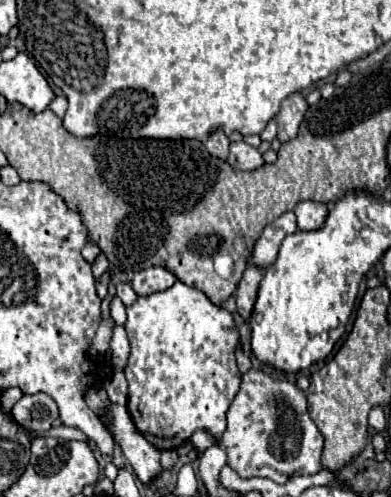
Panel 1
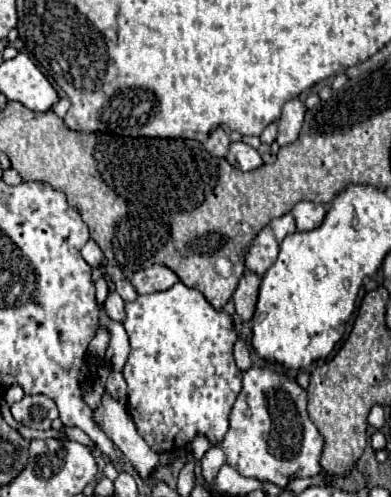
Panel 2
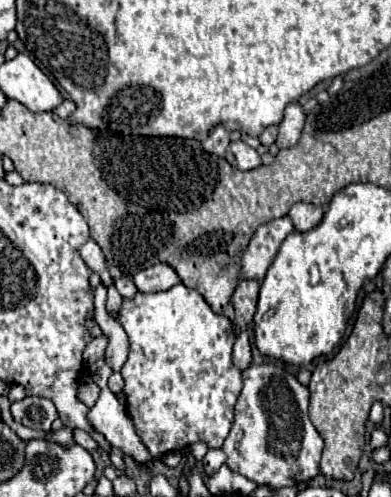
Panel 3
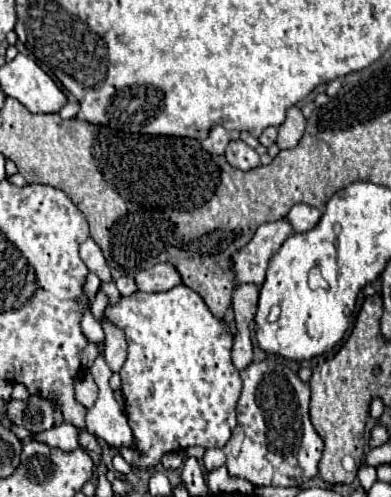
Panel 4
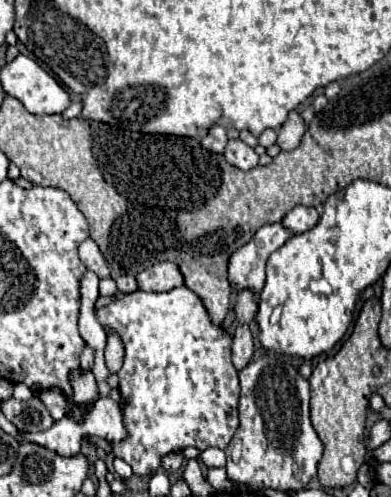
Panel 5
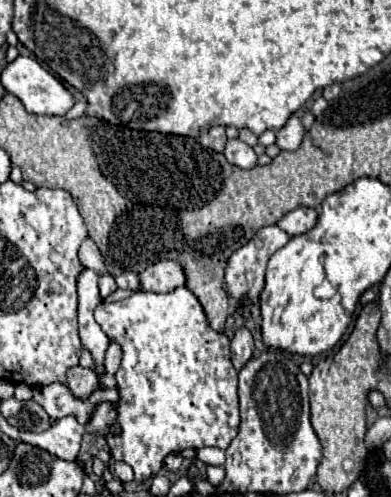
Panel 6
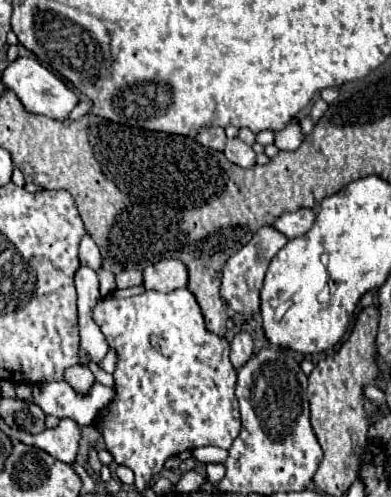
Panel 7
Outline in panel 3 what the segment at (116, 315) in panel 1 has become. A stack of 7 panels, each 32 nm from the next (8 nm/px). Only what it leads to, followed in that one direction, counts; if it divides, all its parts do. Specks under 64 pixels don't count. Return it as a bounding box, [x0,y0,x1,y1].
[106,284,122,316]

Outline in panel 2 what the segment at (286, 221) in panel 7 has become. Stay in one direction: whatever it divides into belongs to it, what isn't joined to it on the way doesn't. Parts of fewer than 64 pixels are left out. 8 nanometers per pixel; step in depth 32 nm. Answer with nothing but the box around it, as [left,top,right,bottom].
[290,202,326,232]

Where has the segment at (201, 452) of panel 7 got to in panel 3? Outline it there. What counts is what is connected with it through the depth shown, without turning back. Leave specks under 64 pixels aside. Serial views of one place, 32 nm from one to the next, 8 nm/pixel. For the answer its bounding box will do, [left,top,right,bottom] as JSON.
[202,448,226,474]

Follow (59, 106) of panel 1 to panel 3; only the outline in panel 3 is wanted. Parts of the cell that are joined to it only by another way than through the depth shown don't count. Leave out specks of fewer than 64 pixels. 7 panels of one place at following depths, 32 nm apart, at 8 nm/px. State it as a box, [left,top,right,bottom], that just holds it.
[56,90,76,118]

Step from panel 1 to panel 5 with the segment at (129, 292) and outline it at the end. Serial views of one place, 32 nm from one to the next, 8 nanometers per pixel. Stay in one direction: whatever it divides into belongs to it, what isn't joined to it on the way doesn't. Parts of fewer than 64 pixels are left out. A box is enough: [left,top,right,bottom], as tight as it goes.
[116,274,138,292]

